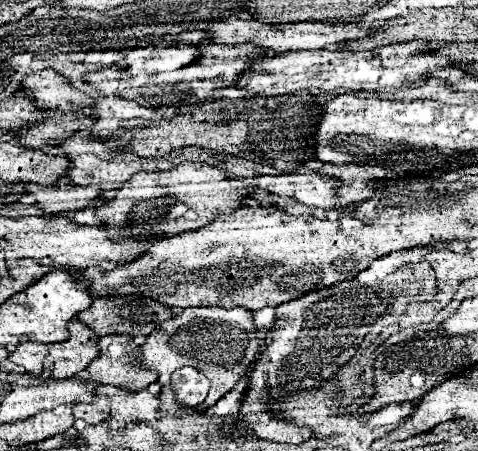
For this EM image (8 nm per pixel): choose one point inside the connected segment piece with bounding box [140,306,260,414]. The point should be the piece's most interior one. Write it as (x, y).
(221, 343)

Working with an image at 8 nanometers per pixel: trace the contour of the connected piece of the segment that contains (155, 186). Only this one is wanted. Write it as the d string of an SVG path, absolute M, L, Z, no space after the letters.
M182 162L168 172L138 172L118 190L114 200L108 200L102 208L96 208L96 216L104 220L108 234L116 234L124 228L148 228L168 234L186 230L198 230L212 222L216 214L228 214L244 206L244 200L252 196L252 190L238 182L236 176L226 174L204 162Z

